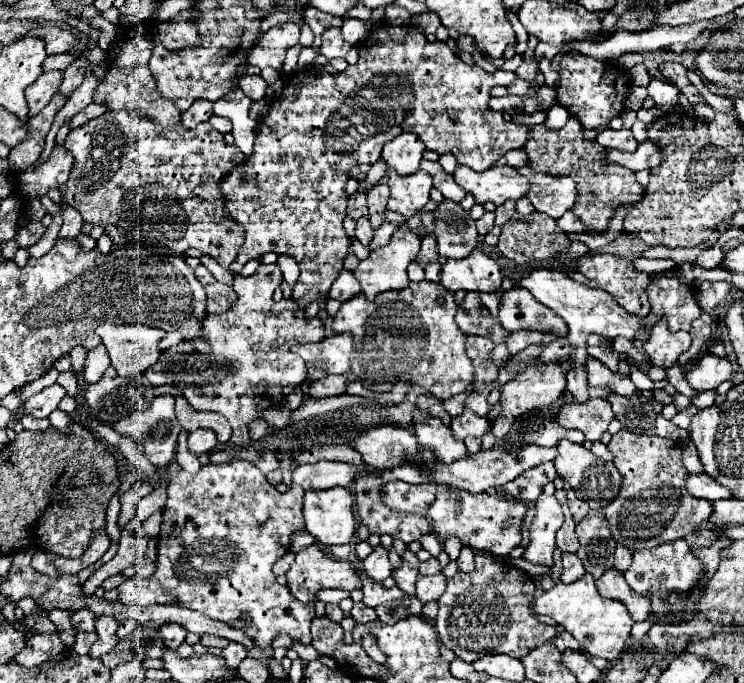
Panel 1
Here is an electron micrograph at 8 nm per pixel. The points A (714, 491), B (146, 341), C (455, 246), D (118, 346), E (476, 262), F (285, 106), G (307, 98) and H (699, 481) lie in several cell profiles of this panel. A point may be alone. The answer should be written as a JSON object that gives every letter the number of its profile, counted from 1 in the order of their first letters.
{"A":1,"B":2,"C":3,"D":2,"E":4,"F":5,"G":5,"H":1}

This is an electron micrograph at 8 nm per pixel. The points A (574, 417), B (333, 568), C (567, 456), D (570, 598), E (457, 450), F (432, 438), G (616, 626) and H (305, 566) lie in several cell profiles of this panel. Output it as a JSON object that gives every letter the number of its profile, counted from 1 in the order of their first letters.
{"A":1,"B":2,"C":3,"D":4,"E":5,"F":5,"G":4,"H":2}

